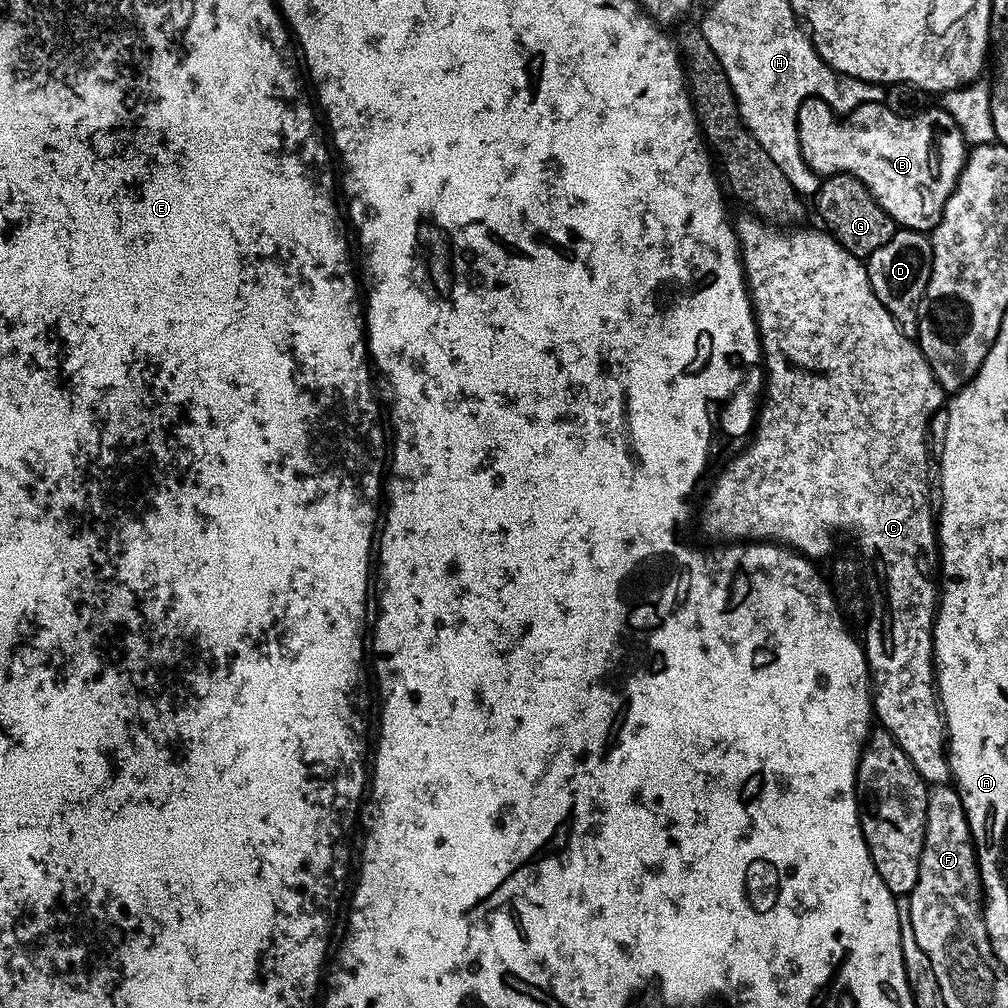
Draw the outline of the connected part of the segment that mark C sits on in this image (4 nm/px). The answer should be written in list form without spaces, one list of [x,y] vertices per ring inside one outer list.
[[[747,214],[739,221],[735,221],[734,227],[736,229],[736,238],[740,242],[740,254],[744,261],[744,275],[748,281],[748,290],[752,297],[752,311],[756,314],[756,323],[760,333],[760,346],[762,349],[762,364],[766,369],[766,383],[762,388],[762,403],[758,408],[758,419],[754,424],[754,435],[747,441],[746,447],[739,454],[727,461],[724,473],[716,480],[716,485],[712,488],[712,493],[708,496],[708,501],[704,504],[704,528],[712,536],[721,536],[721,541],[724,542],[764,542],[772,541],[778,544],[783,544],[797,552],[801,556],[809,558],[817,558],[816,556],[824,556],[832,548],[832,532],[836,532],[840,528],[840,524],[849,524],[852,527],[852,532],[856,535],[856,540],[860,543],[861,557],[868,556],[867,563],[870,565],[870,572],[876,575],[876,580],[880,583],[880,593],[877,594],[876,600],[874,596],[874,615],[871,617],[870,623],[867,625],[868,640],[866,639],[866,655],[868,658],[868,671],[872,678],[872,687],[874,689],[874,716],[877,721],[881,720],[883,731],[889,732],[891,736],[898,742],[898,746],[910,758],[910,762],[918,770],[918,774],[929,785],[945,783],[945,768],[946,768],[946,744],[942,736],[942,709],[938,703],[938,689],[936,687],[937,669],[934,667],[934,657],[932,655],[932,626],[936,623],[936,614],[938,611],[938,584],[931,580],[931,576],[938,572],[938,520],[934,515],[934,500],[928,497],[928,416],[932,416],[936,411],[943,409],[946,404],[946,393],[940,387],[940,383],[934,378],[932,373],[932,365],[929,364],[925,358],[924,353],[920,351],[920,345],[915,339],[912,340],[907,336],[907,331],[902,330],[901,325],[896,323],[890,313],[882,306],[882,302],[878,302],[878,298],[874,294],[874,290],[870,286],[870,278],[868,277],[868,270],[865,261],[861,257],[850,254],[845,248],[836,241],[836,237],[827,230],[816,228],[796,228],[793,232],[783,232],[783,227],[773,226],[771,223],[765,222],[763,219],[757,218],[755,215]]]

